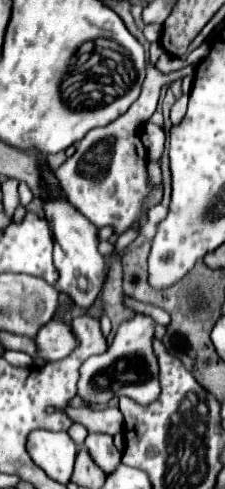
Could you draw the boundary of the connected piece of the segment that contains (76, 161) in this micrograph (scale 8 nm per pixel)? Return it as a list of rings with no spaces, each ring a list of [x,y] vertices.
[[[147,63],[145,81],[141,95],[137,101],[105,127],[91,129],[79,143],[73,157],[69,157],[59,169],[55,169],[55,177],[67,193],[69,203],[83,213],[95,227],[113,225],[115,233],[123,233],[131,227],[133,221],[139,219],[139,211],[143,201],[155,205],[161,201],[161,187],[151,189],[147,185],[147,151],[141,143],[141,127],[149,121],[149,117],[157,109],[159,91],[163,85],[169,85],[177,77],[194,75],[196,65],[188,65],[175,73],[161,73],[153,63]]]

